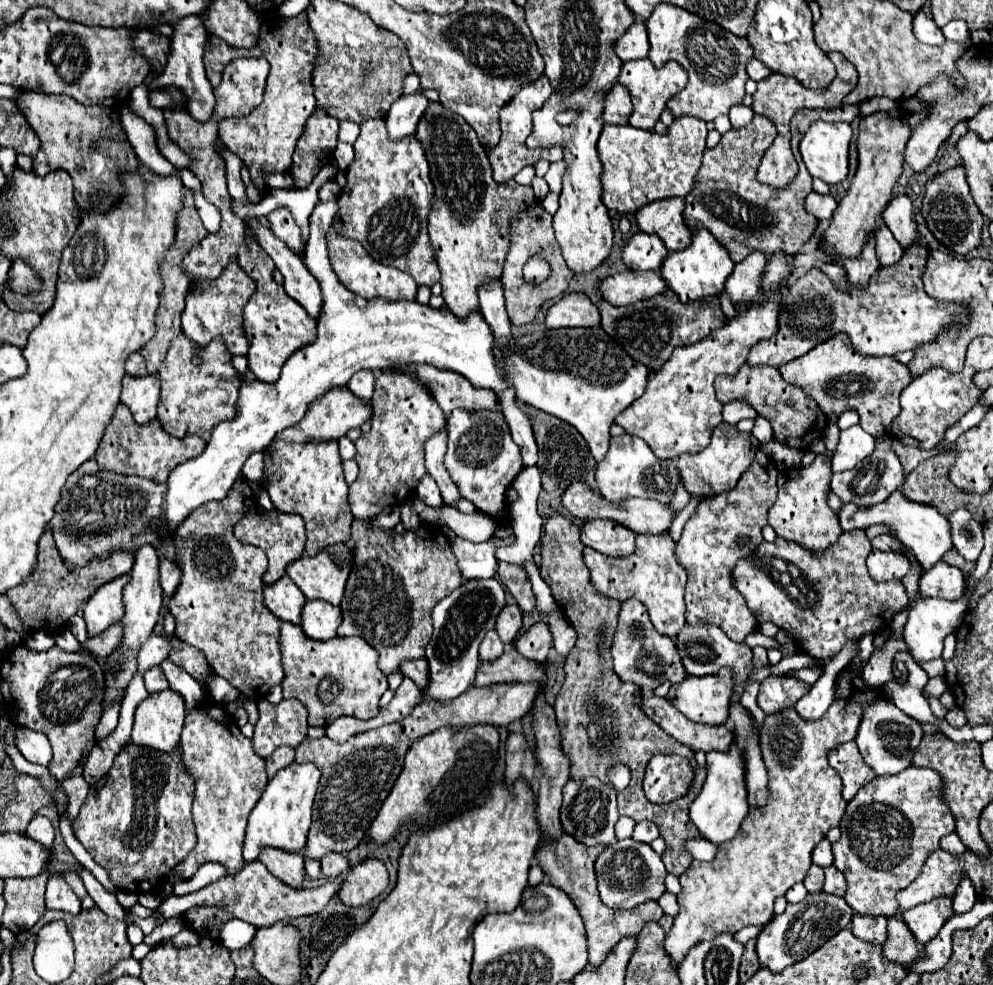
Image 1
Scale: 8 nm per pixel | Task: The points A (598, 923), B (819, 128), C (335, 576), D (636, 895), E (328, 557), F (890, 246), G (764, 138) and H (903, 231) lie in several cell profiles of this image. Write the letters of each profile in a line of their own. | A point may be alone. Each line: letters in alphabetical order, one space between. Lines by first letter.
A
B
C E
D
F
G
H

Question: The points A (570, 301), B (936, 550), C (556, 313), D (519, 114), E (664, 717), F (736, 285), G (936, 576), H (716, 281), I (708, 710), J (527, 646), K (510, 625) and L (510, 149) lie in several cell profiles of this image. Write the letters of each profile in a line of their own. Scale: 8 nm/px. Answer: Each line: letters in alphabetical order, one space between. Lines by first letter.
A C
B
D L
E
F
G
H
I
J
K

